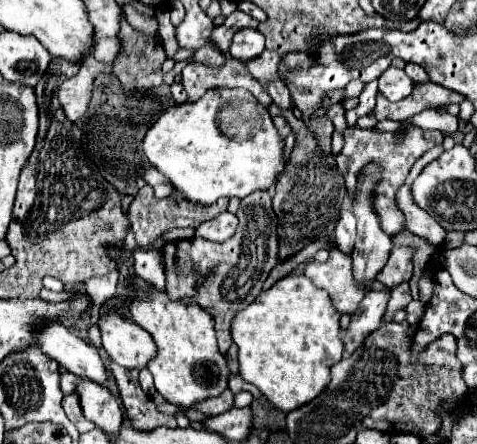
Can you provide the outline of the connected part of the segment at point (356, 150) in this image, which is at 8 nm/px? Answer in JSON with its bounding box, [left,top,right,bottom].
[336,128,444,238]

